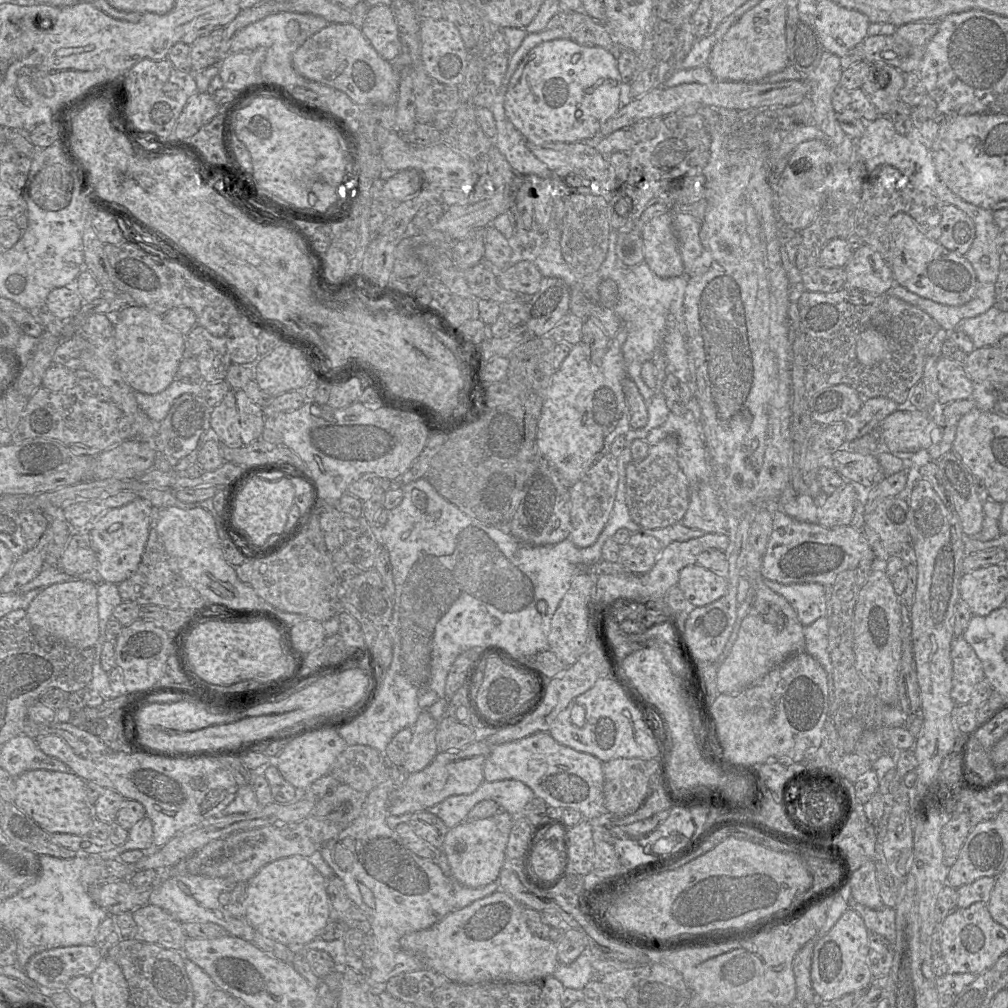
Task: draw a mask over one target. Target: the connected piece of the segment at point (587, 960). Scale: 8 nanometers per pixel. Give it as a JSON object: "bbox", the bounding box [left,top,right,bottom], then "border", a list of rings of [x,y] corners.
{"bbox":[553,949,595,990],"border":[[[588,949],[571,964],[559,963],[553,976],[558,979],[565,988],[582,990],[585,985],[595,978],[593,969],[593,953]]]}

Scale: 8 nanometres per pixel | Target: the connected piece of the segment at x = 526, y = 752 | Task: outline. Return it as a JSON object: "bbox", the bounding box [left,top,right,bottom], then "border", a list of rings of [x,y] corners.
{"bbox":[484,731,607,820],"border":[[[539,731],[519,740],[495,746],[484,764],[484,780],[516,779],[527,784],[537,797],[554,809],[574,808],[587,820],[607,812],[604,804],[603,762],[589,753],[575,750],[556,741],[548,731]]]}

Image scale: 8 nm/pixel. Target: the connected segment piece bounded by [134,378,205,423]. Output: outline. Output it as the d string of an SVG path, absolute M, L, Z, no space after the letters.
M175 378L163 391L149 395L135 391L136 401L141 410L155 423L160 423L167 415L173 402L182 394L201 394L204 382L200 379Z

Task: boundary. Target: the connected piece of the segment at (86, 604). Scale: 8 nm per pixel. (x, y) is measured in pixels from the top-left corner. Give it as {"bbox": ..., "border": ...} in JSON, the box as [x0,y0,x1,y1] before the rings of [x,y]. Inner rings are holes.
{"bbox":[26,579,100,648],"border":[[[73,579],[44,588],[26,609],[35,634],[45,634],[52,639],[75,648],[92,648],[100,636],[97,584]]]}

